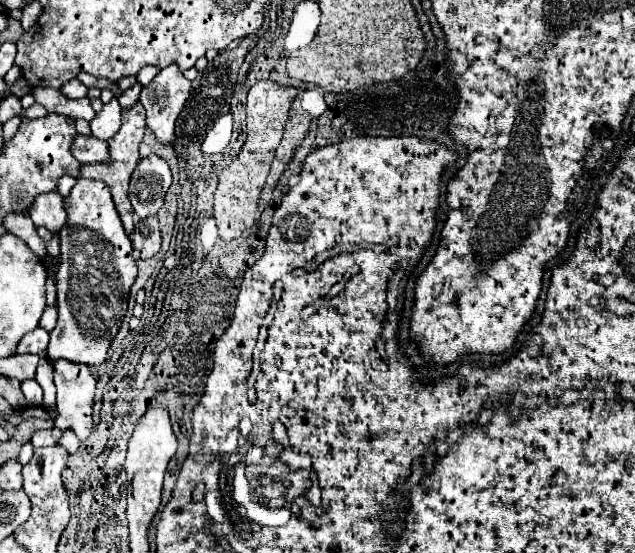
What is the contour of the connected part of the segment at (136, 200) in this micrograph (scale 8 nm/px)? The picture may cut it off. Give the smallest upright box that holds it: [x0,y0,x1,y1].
[130,154,172,220]

